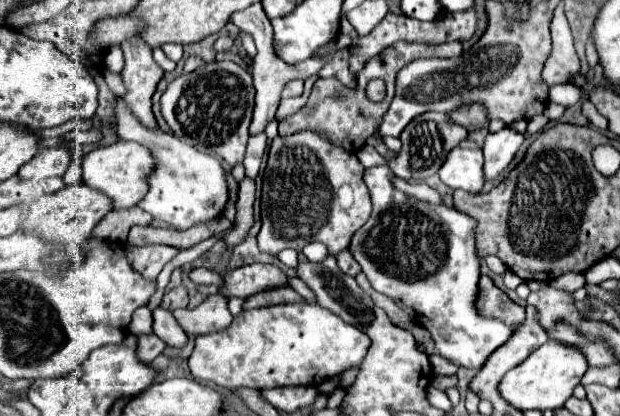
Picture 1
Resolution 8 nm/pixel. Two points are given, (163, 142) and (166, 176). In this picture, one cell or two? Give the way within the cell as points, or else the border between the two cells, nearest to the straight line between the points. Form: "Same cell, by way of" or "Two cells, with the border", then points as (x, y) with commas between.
Same cell, by way of (160, 152)

